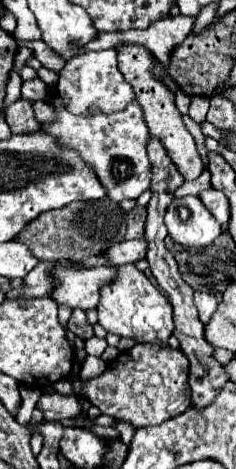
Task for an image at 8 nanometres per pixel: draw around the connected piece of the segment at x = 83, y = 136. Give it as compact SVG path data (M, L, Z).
M58 93L52 95L52 105L56 119L50 123L42 123L44 133L52 133L60 147L74 149L78 155L92 167L98 181L106 189L106 197L116 203L124 199L138 199L146 189L150 189L150 161L146 143L150 141L150 131L146 127L142 107L138 101L130 101L126 109L116 113L98 113L90 111L90 115L72 115L66 111L62 97Z

